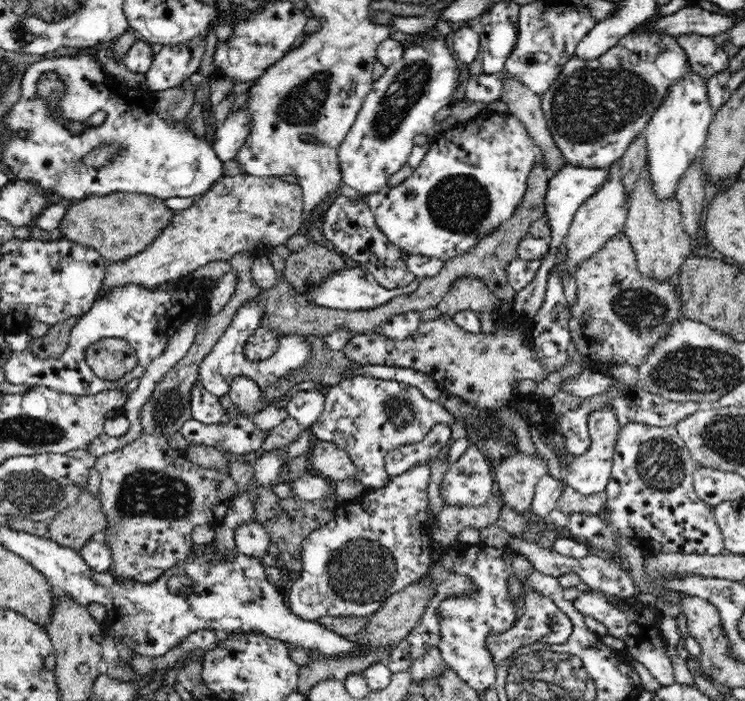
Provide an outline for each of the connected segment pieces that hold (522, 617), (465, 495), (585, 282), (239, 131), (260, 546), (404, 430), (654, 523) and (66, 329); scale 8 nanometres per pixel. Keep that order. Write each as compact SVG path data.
M532 590L532 594L526 594L520 603L519 618L515 622L515 626L504 634L488 636L488 652L491 653L493 663L497 667L500 666L504 658L517 655L524 648L535 643L564 643L569 640L573 632L571 620L546 596Z
M470 442L466 451L451 463L441 481L441 496L448 506L484 506L495 493L489 460L481 445Z
M624 232L612 236L596 254L583 260L577 266L574 277L577 281L577 296L576 303L569 307L571 342L576 345L585 365L604 375L613 365L630 365L638 370L645 364L660 338L666 336L670 326L684 317L681 314L682 299L675 281L658 281L640 273L636 265L636 253Z
M247 105L237 112L230 112L225 122L215 132L212 149L216 157L223 164L233 160L244 145L250 130L252 130L252 123L250 123L250 111Z
M253 518L250 522L236 527L235 543L242 554L262 557L269 550L270 533L266 526Z
M354 376L342 379L338 384L329 387L320 418L308 428L314 439L322 442L333 442L340 450L345 450L357 468L357 478L367 489L383 487L388 481L385 469L385 458L389 450L420 442L436 424L454 426L456 417L444 409L438 401L428 399L418 388L392 379Z
M628 423L621 428L619 432L619 437L617 438L617 444L614 448L613 465L611 468L610 480L606 485L604 495L606 497L605 508L608 510L608 516L610 516L611 524L619 529L619 532L626 539L630 539L634 546L642 549L644 553L682 553L682 554L720 554L724 552L723 545L723 534L721 533L718 523L715 521L715 515L713 514L713 509L706 505L704 501L701 501L697 497L696 489L693 485L693 472L698 467L694 458L690 456L690 451L686 446L683 438L678 434L677 428L675 426L667 426L664 428L644 425L642 423Z
M70 316L64 322L49 327L48 332L40 338L31 338L28 348L32 354L42 359L55 359L67 349L69 334L81 316Z

